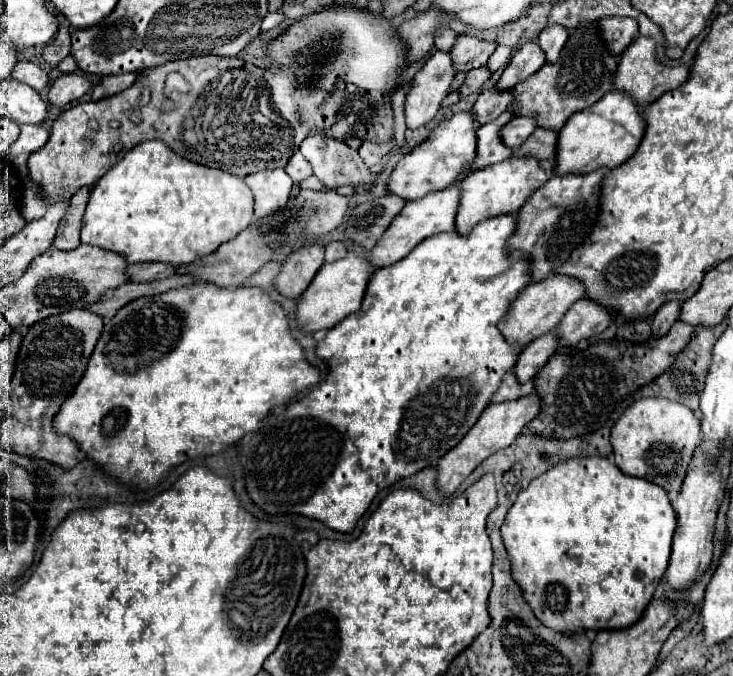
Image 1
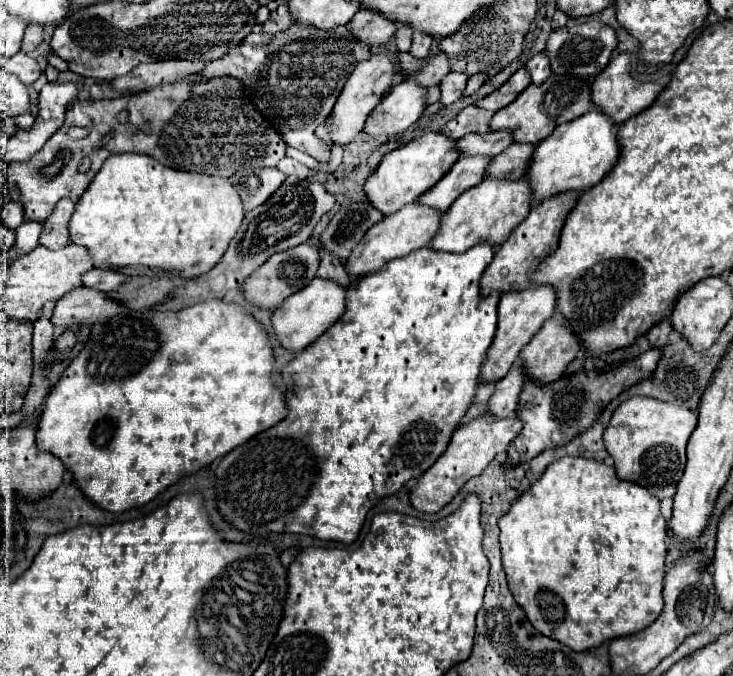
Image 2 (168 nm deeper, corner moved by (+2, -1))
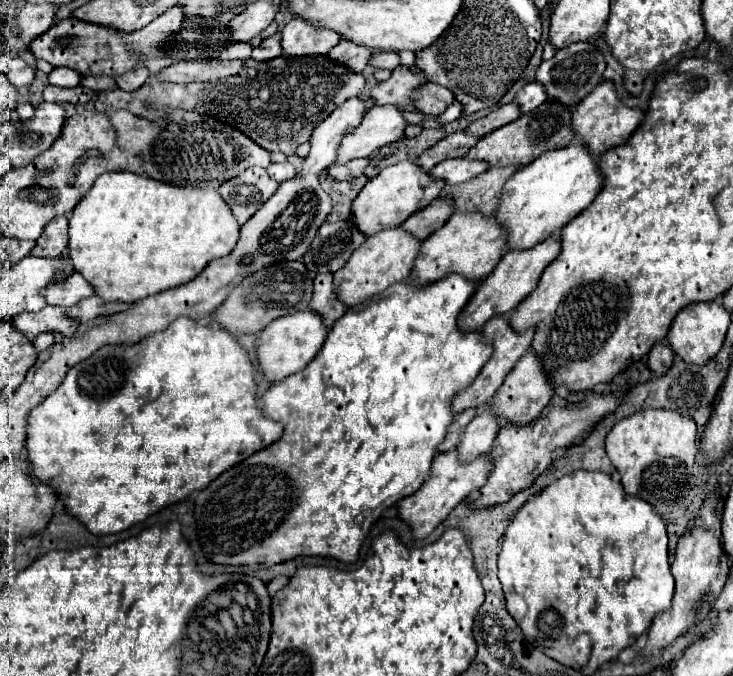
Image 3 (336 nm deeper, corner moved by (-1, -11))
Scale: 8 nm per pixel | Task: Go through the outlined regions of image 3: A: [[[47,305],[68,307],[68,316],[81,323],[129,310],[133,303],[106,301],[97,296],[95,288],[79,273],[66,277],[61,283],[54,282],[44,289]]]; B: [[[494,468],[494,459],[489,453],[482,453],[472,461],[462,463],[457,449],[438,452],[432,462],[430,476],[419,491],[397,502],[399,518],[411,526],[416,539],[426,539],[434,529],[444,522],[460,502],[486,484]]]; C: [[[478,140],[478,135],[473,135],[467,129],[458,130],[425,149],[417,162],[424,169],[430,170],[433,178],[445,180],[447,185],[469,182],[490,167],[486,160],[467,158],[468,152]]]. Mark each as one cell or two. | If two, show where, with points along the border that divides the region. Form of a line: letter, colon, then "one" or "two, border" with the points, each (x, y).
A: two, border (95, 295), (86, 297), (68, 307)
B: one
C: two, border (466, 157), (444, 159), (430, 170)

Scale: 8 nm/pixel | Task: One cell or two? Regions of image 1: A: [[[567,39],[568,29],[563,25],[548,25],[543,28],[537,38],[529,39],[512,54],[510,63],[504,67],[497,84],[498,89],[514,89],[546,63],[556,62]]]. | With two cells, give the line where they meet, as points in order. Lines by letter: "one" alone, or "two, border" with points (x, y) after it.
A: two, border (535, 39), (542, 48), (546, 62)

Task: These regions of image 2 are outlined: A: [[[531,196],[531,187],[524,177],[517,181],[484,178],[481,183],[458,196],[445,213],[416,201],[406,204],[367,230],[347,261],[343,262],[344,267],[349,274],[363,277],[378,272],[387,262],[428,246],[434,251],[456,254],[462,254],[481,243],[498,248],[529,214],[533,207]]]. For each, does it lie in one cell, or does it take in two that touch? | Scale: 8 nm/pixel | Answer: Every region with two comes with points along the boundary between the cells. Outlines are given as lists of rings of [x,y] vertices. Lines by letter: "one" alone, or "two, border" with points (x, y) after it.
A: two, border (442, 213), (436, 232), (430, 239), (429, 245)

